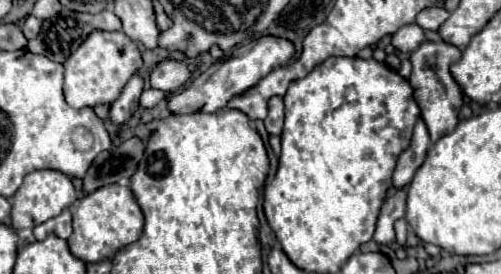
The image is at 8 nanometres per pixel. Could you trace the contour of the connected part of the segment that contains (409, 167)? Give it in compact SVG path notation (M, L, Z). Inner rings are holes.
M418 120L416 128L414 128L414 136L410 140L410 146L400 154L398 166L396 166L394 176L392 176L396 188L402 188L402 186L410 184L414 172L424 162L424 156L426 156L426 150L428 150L428 142L430 142L428 128L426 128L424 120Z

